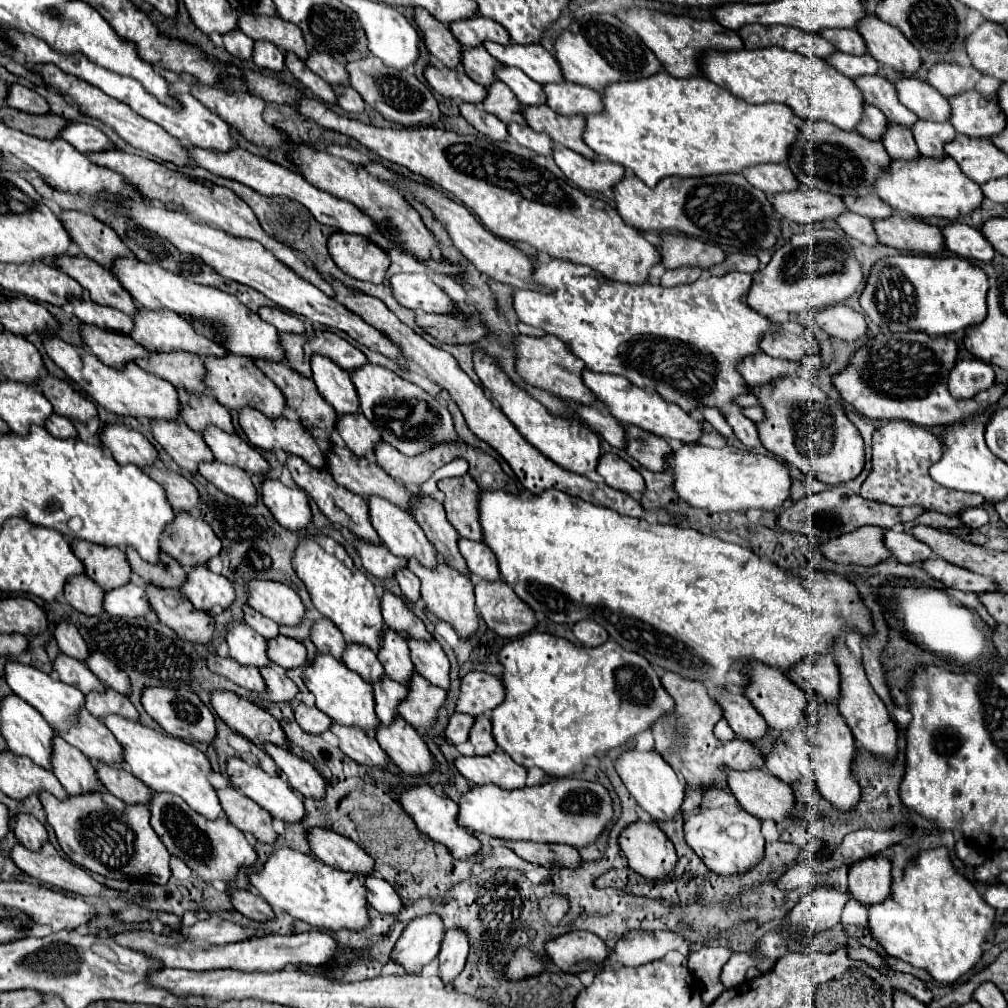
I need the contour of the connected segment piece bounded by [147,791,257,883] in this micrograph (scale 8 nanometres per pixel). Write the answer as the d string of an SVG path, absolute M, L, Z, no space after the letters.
M151 791L147 807L151 811L151 827L161 837L167 851L181 857L189 865L189 869L207 883L213 883L215 879L231 881L235 879L235 873L239 869L251 867L257 861L253 845L247 843L245 835L235 825L231 825L227 817L205 819L173 793Z

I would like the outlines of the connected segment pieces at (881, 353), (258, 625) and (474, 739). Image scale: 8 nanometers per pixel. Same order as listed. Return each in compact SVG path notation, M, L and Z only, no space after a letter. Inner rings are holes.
M907 331L907 333L879 333L871 339L867 339L851 357L843 371L831 377L835 389L841 393L841 397L851 403L861 415L869 419L901 419L909 421L921 427L939 427L939 425L953 425L963 421L965 417L981 411L985 405L999 401L999 397L1005 393L1003 383L995 383L987 391L977 393L971 399L955 399L947 389L949 371L953 369L957 359L957 343L951 337L931 337L921 331Z
M249 605L243 607L243 613L245 613L245 617L243 617L245 623L247 623L251 629L255 629L259 635L263 635L265 639L269 639L269 637L277 637L277 635L279 635L279 625L277 625L275 621L267 619L265 615L257 613L257 611L251 609Z
M485 715L475 717L475 723L469 731L469 741L475 747L475 755L489 755L497 749L497 743L491 735L491 721Z

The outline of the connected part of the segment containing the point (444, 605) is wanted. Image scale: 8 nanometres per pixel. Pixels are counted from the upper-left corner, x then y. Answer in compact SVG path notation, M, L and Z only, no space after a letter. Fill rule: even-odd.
M415 557L409 559L407 567L421 581L421 599L423 599L425 607L435 617L449 621L461 637L465 637L465 639L471 637L477 631L477 627L479 627L479 613L477 613L477 607L475 607L475 595L473 595L473 581L471 581L471 577L465 575L465 573L459 573L453 567L449 567L443 557L437 557L437 565L433 569L421 565Z

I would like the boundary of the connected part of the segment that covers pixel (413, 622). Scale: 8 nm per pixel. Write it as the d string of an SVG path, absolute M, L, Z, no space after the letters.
M387 589L381 595L381 613L385 625L399 633L409 633L411 637L431 637L423 621L405 605L405 601Z

